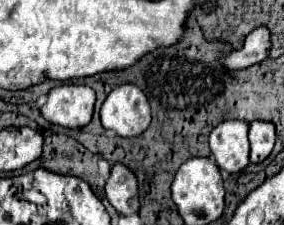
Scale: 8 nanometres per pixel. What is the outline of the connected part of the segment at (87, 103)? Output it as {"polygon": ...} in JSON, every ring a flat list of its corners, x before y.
{"polygon":[[59,85,51,89,47,103,41,107,41,115,61,127,85,127,93,117,95,91,87,85]]}

